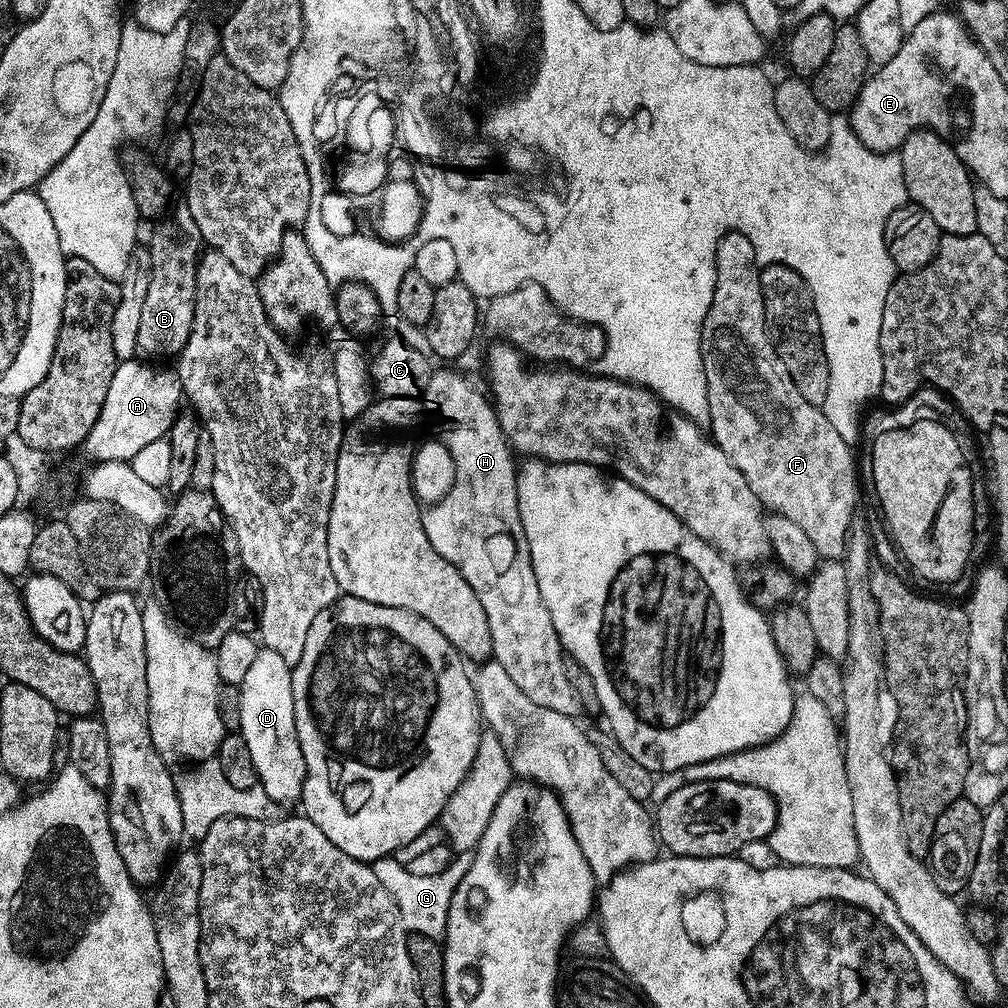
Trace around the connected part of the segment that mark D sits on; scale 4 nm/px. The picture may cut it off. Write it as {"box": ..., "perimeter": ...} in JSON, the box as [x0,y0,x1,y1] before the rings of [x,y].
{"box":[239,647,306,804],"perimeter":[[[261,647],[256,653],[246,678],[239,684],[240,730],[239,736],[250,750],[259,787],[264,789],[269,801],[292,804],[300,800],[306,778],[302,746],[294,726],[293,665],[283,661],[274,650]]]}

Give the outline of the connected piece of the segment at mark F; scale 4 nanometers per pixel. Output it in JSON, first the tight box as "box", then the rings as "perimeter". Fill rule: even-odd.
{"box":[700,232,856,558],"perimeter":[[[728,232],[720,239],[716,251],[714,302],[710,302],[710,310],[704,319],[702,338],[700,339],[702,366],[706,370],[706,394],[710,398],[710,435],[716,441],[717,446],[726,454],[726,458],[730,458],[730,462],[734,462],[734,466],[738,466],[738,470],[742,470],[746,482],[750,482],[750,490],[754,490],[754,494],[760,499],[761,505],[769,513],[785,515],[795,525],[800,526],[811,542],[814,542],[814,546],[817,547],[821,557],[840,558],[846,551],[848,534],[854,524],[852,515],[856,512],[856,460],[852,457],[854,448],[853,445],[842,442],[838,430],[834,430],[834,426],[830,426],[821,405],[811,404],[806,402],[806,398],[802,398],[798,386],[794,386],[794,378],[790,378],[790,370],[786,370],[782,358],[776,352],[773,337],[768,331],[767,324],[764,323],[764,299],[760,289],[760,269],[761,265],[756,263],[756,251],[754,246],[750,246],[750,238],[746,238],[746,234]]]}

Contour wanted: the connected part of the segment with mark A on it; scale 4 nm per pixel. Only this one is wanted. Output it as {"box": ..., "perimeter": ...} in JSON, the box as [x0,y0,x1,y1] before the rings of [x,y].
{"box":[82,358,182,462],"perimeter":[[[133,358],[121,360],[114,370],[114,378],[110,378],[110,390],[106,393],[106,402],[102,406],[102,414],[98,414],[98,422],[90,430],[82,445],[82,452],[89,456],[89,461],[123,460],[130,462],[138,450],[143,450],[150,442],[158,442],[167,437],[172,429],[182,405],[182,389],[180,378],[175,371],[167,372],[164,368],[151,368],[143,359]]]}

